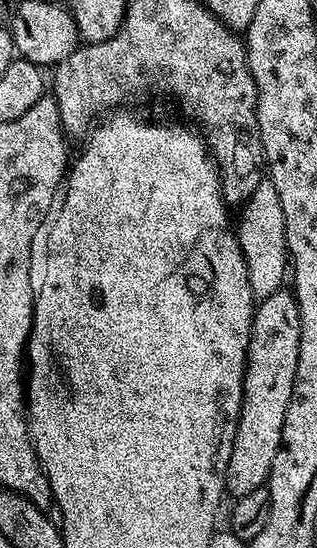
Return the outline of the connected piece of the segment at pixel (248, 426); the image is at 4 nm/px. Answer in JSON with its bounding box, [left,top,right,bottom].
[225,290,301,498]

